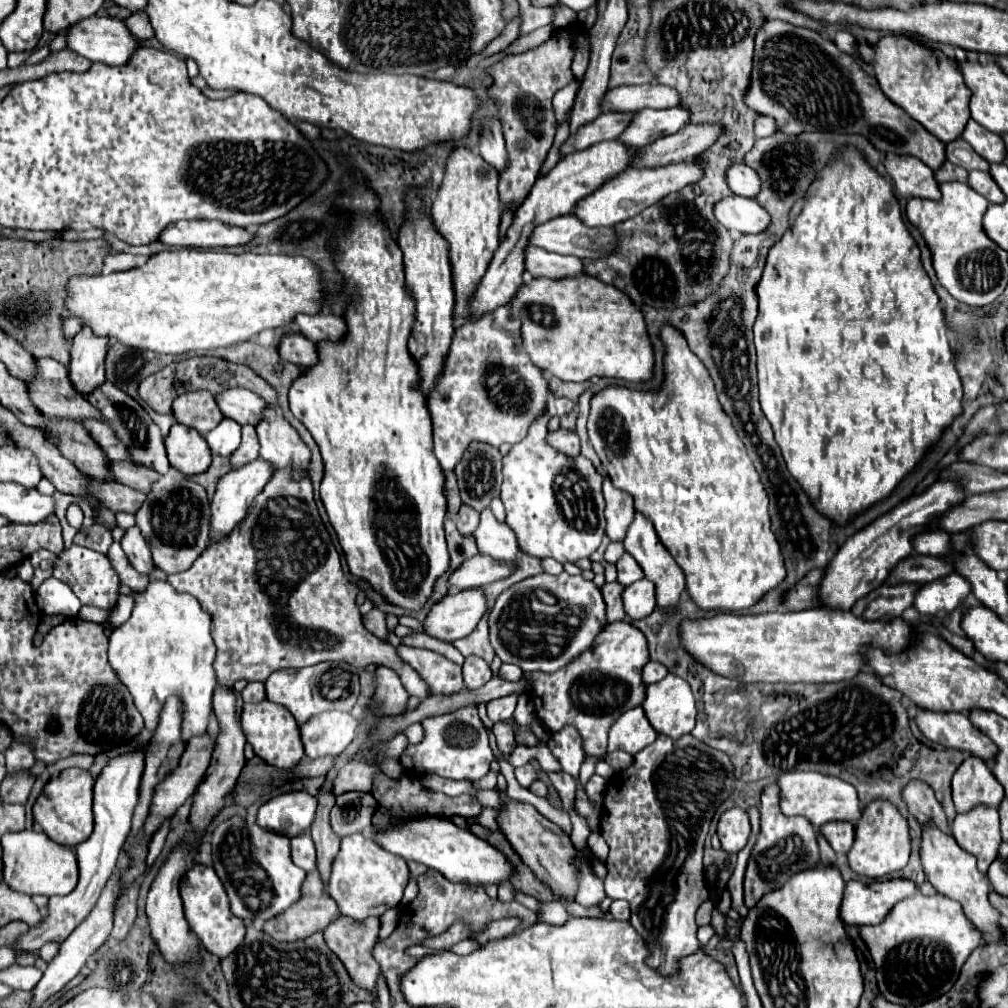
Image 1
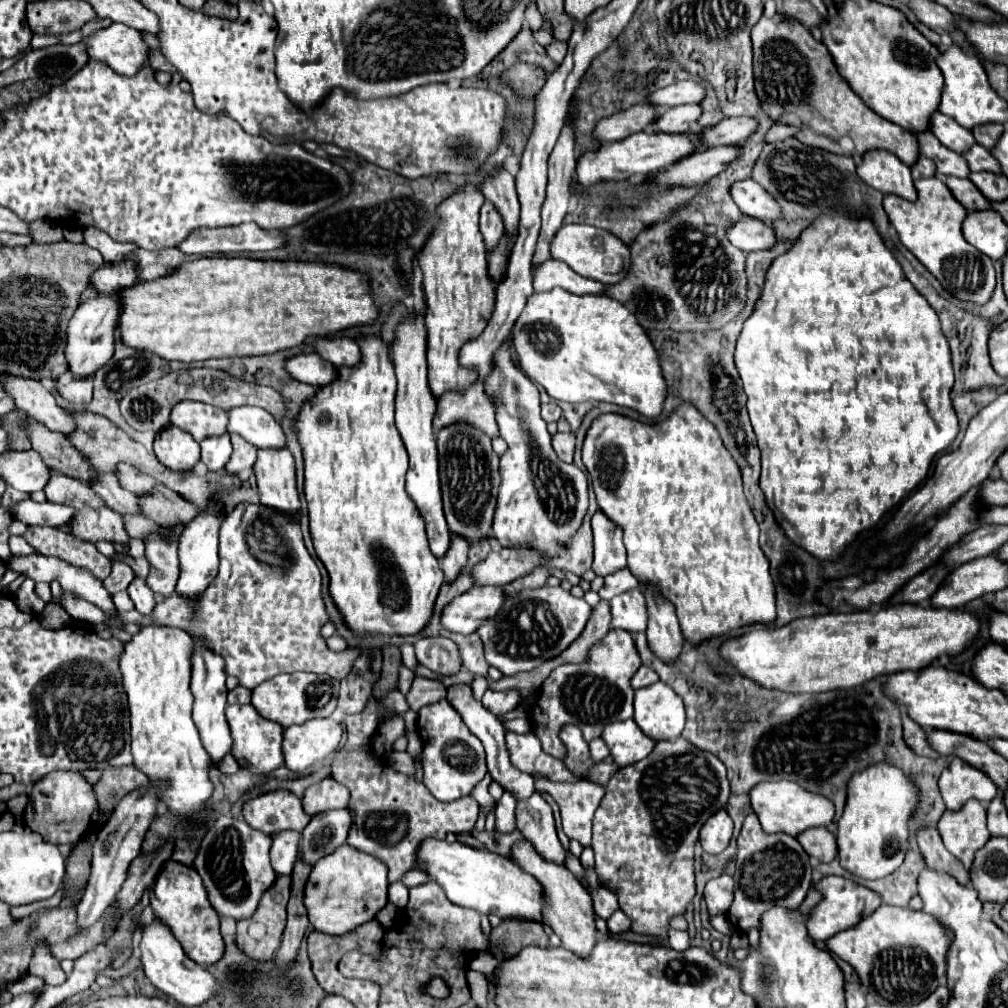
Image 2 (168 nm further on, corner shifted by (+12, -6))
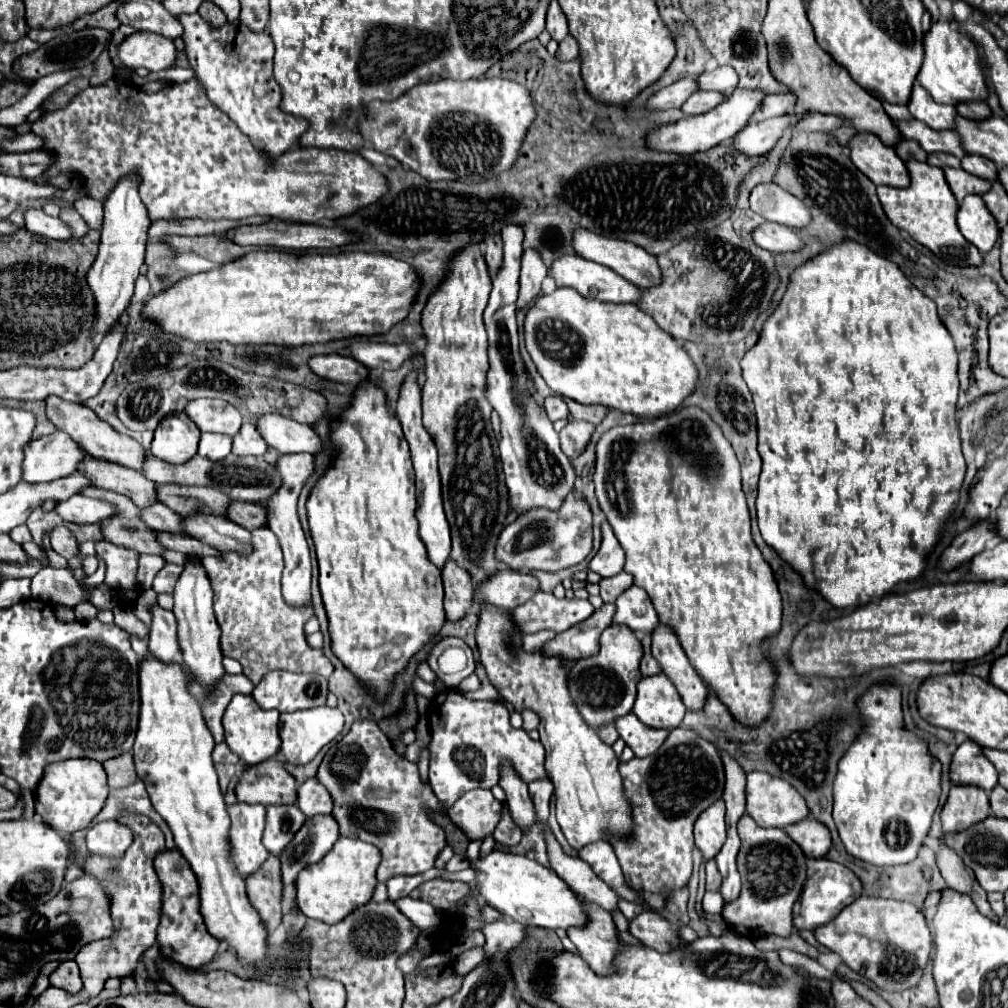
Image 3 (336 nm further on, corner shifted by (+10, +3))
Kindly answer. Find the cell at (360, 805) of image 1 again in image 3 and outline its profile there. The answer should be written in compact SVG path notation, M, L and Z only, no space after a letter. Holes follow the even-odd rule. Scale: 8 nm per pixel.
M315 815L309 817L301 831L293 837L291 845L285 847L281 859L281 871L283 871L283 881L285 885L297 879L297 873L323 859L327 855L327 851L335 845L335 841L339 839L339 823L335 821L335 817L329 815Z

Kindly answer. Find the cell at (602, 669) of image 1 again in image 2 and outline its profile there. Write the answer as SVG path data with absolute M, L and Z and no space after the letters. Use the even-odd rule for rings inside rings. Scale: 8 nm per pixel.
M611 628L603 640L589 650L589 660L583 664L561 664L541 686L541 696L531 712L533 732L543 744L543 750L553 758L565 758L565 746L557 732L563 724L575 724L587 742L599 738L603 728L611 722L633 718L633 686L631 676L641 666L633 638L625 630ZM549 704L549 710L547 710ZM549 712L549 720L547 720Z

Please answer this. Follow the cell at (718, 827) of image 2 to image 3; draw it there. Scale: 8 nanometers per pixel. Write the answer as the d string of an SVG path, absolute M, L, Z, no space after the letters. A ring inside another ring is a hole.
M719 799L695 821L695 845L703 857L713 859L725 843L725 803Z

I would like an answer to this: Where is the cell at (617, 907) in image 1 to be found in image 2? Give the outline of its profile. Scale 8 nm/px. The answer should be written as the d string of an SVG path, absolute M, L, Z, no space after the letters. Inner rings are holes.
M617 910L617 912L607 920L607 926L609 926L609 930L611 930L613 934L621 934L621 932L629 932L629 930L631 930L629 918L627 918L621 910Z

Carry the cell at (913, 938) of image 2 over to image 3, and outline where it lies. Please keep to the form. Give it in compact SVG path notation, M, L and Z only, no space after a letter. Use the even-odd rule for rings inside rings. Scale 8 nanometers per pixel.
M859 897L831 923L819 927L815 937L861 977L885 991L905 991L917 985L931 957L931 931L925 915L911 903L897 899Z

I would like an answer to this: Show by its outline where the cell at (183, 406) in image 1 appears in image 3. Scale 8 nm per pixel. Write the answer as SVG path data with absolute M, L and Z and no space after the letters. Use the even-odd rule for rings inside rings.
M195 399L187 403L185 413L201 429L209 433L235 435L241 427L241 413L223 399Z

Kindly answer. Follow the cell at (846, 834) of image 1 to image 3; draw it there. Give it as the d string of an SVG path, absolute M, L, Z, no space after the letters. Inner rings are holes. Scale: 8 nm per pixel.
M813 817L793 823L785 831L787 831L787 835L791 835L791 839L795 839L795 843L799 843L803 847L805 855L809 855L809 857L823 857L831 849L829 829Z

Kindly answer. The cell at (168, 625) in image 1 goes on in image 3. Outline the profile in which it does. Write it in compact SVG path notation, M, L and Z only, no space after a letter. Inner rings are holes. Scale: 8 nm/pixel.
M149 655L145 661L139 663L139 695L141 695L141 707L139 707L139 727L137 737L133 745L133 759L137 777L143 779L151 803L157 809L157 813L167 821L169 829L173 831L175 843L181 851L181 855L189 861L191 869L195 871L201 887L201 913L207 923L207 931L215 935L217 939L229 941L229 947L237 953L239 961L243 965L265 965L267 957L267 931L257 915L257 911L251 907L247 895L245 895L245 879L235 873L231 863L231 845L227 843L227 831L229 831L229 815L225 809L223 793L217 783L217 773L211 761L211 751L215 747L213 735L205 725L201 705L197 699L189 693L191 679L183 665L179 663L163 663L157 657Z

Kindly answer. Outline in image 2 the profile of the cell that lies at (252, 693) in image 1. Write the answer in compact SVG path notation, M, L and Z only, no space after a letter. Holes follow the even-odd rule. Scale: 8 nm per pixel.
M237 686L229 692L229 698L227 698L229 704L249 704L251 702L251 690L245 688L245 686Z

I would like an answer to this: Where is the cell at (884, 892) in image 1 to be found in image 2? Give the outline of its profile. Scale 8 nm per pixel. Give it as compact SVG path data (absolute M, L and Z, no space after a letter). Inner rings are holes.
M821 876L819 880L813 882L813 886L815 890L821 892L821 900L813 906L805 922L807 932L813 940L829 940L837 932L855 926L861 920L861 916L869 916L881 904L881 898L877 892L865 886L859 886L847 878L841 878L841 876Z

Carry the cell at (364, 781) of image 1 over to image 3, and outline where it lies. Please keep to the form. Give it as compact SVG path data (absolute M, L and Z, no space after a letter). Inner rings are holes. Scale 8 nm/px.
M313 777L313 779L307 779L303 785L299 785L297 805L307 817L317 815L317 813L331 813L333 811L333 797L327 791L327 787L323 787L319 783L319 779Z

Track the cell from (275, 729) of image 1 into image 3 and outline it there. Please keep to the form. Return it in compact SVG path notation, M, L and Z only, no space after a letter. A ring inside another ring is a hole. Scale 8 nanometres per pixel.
M235 695L225 709L223 715L225 727L225 741L235 755L241 757L247 765L259 765L281 751L281 737L279 737L279 711L263 711L251 695Z

